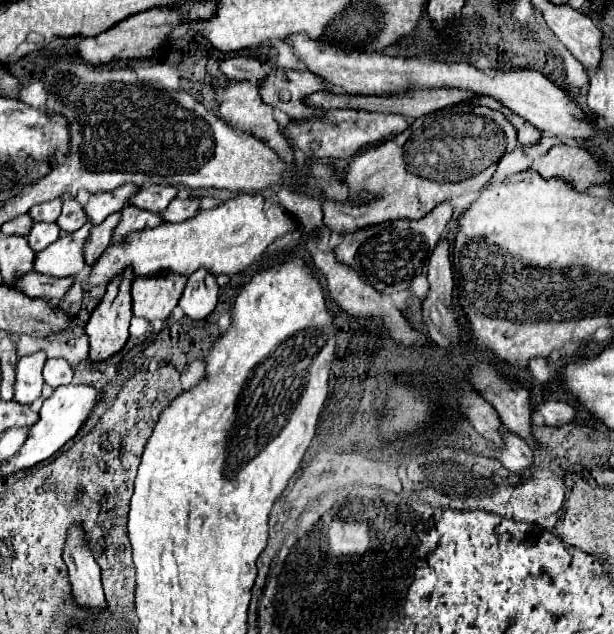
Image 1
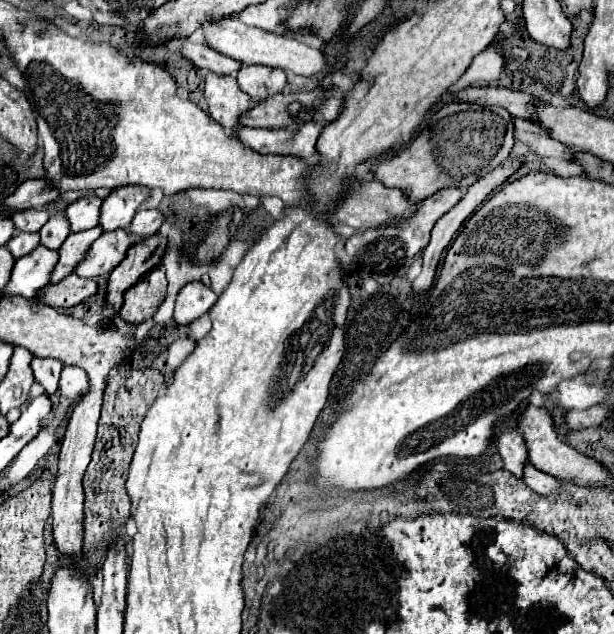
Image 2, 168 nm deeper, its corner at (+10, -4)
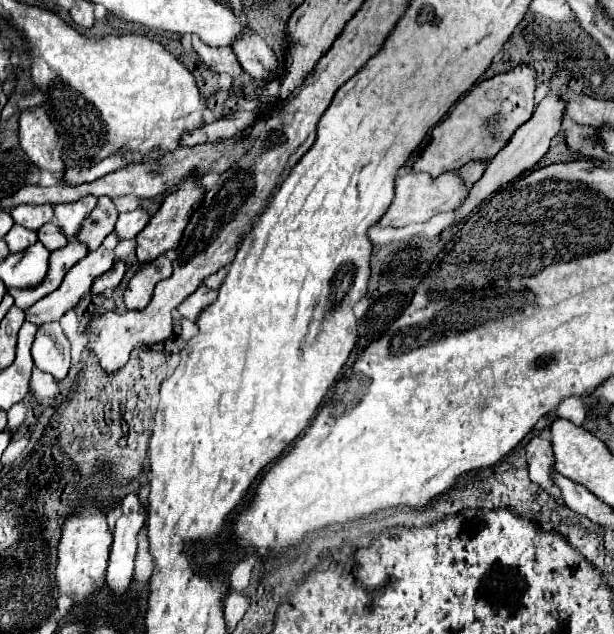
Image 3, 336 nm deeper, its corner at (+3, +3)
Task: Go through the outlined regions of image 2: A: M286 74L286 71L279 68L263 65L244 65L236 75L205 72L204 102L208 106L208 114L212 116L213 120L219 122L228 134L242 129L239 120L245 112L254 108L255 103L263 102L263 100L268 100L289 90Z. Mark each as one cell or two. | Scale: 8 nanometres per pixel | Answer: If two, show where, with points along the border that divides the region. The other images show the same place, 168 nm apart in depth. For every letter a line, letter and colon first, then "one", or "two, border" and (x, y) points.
A: two, border (236, 75), (236, 82), (240, 89), (255, 102)

